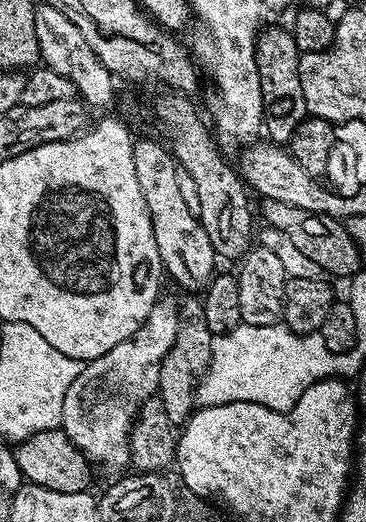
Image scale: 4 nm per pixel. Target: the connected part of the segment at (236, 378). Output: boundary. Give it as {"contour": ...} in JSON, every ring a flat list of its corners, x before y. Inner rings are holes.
{"contour":[[278,323,276,325,247,325,239,324,230,331,230,333,223,333,214,336,212,346,209,351,209,365,205,368,205,372,201,374,199,380,195,385,195,401,198,406,204,407,206,405,227,405,229,403,255,403,267,407,276,413,286,413,291,407,295,407,295,403,299,403,299,399,305,391,320,381,327,381,330,379,345,379,348,378,349,369,345,366,346,358,339,353,332,353,327,351,327,343,323,343,320,332,317,331,294,331,284,324]]}

